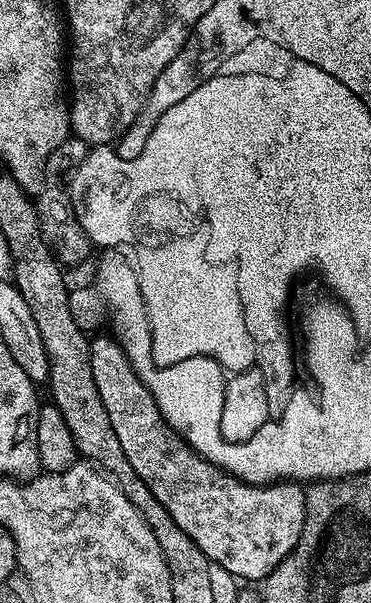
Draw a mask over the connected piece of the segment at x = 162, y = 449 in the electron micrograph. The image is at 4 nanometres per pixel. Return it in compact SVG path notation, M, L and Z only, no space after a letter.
M93 337L88 343L88 355L90 372L94 372L94 384L98 388L102 408L106 408L106 416L110 416L110 425L118 436L118 444L122 444L122 452L126 452L126 460L130 460L134 472L138 472L142 484L154 492L158 504L162 504L162 508L174 516L174 524L178 524L178 528L182 528L182 532L186 532L186 536L190 536L190 540L202 548L209 563L226 568L226 572L230 572L236 579L244 581L245 578L248 581L245 583L256 584L267 578L270 572L274 572L274 568L278 568L278 564L282 564L282 560L286 560L294 544L298 544L298 536L302 536L302 524L306 520L305 487L291 480L255 486L210 464L184 441L178 431L170 428L154 396L146 384L142 384L115 338Z

